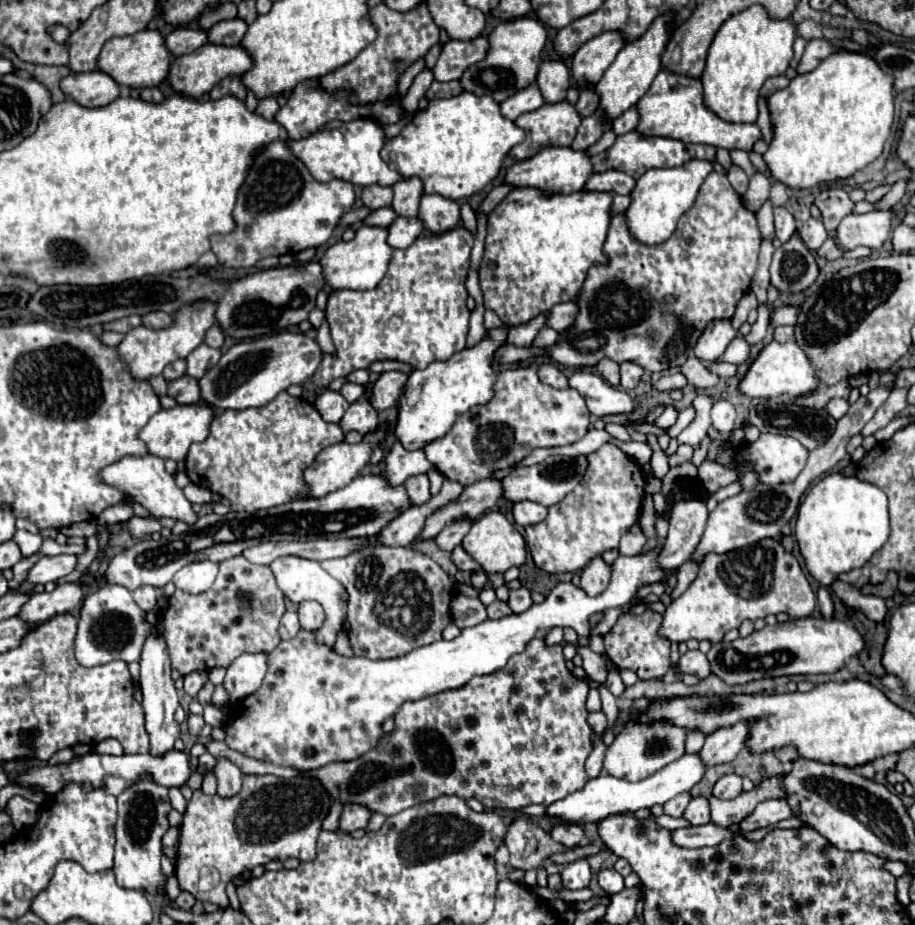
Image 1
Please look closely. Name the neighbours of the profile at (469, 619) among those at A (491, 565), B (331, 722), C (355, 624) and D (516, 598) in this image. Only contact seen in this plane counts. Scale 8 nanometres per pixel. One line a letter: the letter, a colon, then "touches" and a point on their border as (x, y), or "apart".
A: apart
B: touches (474, 624)
C: touches (449, 607)
D: apart

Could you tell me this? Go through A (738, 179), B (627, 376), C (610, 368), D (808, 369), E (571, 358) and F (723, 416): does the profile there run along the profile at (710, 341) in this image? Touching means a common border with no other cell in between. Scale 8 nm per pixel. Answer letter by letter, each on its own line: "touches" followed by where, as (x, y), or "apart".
A: apart
B: apart
C: apart
D: apart
E: touches (705, 327)
F: apart

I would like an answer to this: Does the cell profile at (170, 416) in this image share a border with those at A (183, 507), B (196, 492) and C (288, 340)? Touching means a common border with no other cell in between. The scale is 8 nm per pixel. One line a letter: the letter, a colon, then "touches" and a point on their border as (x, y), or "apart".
A: touches (157, 456)
B: apart
C: touches (209, 404)

